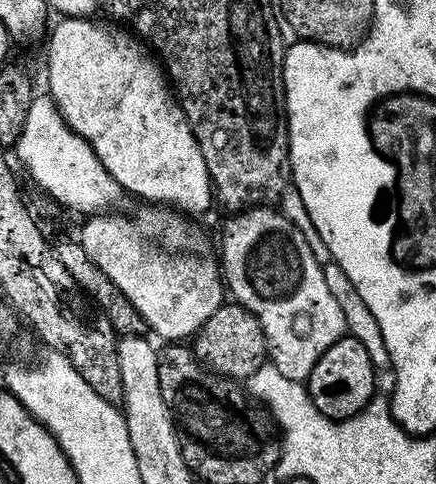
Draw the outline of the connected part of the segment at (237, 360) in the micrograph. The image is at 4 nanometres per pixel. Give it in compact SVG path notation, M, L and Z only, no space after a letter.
M234 300L219 306L217 312L213 312L209 320L205 320L198 334L194 335L193 349L195 357L207 369L236 380L251 378L253 372L257 372L257 368L265 365L269 358L265 332L257 316L253 316L253 312L249 312Z

